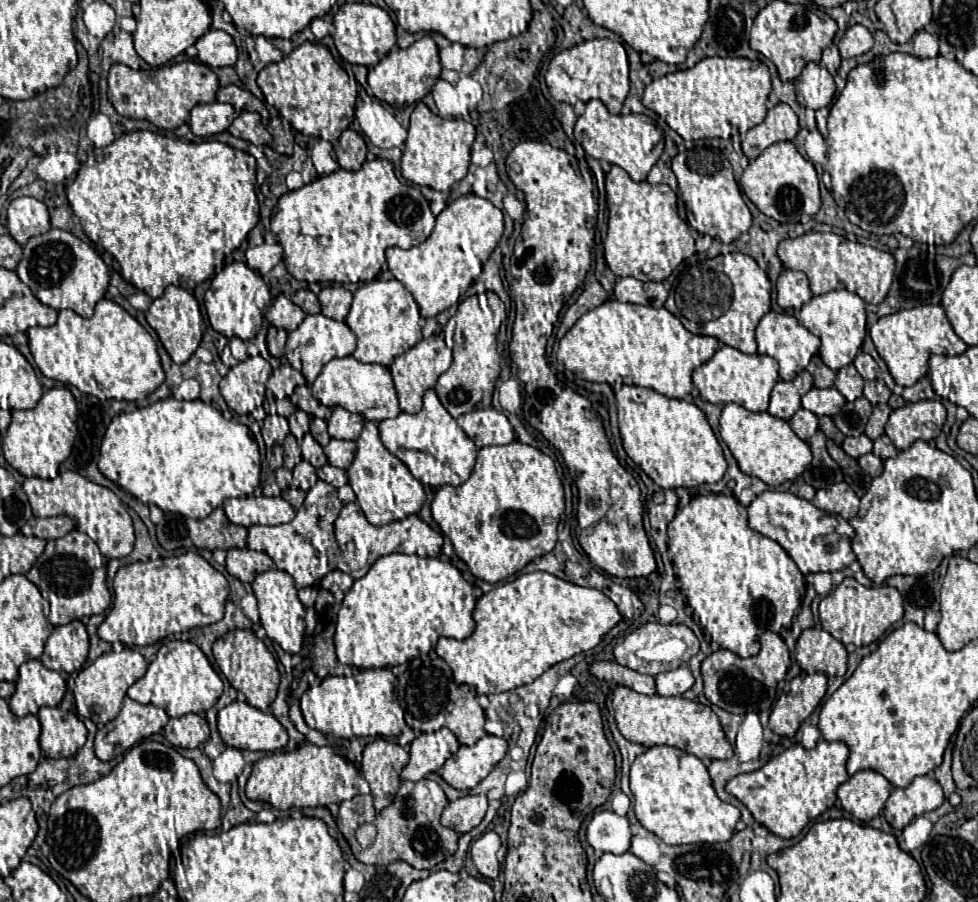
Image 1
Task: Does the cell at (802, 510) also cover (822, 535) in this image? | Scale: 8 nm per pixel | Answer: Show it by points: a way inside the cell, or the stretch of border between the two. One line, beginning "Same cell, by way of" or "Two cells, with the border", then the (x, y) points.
Same cell, by way of (814, 523)

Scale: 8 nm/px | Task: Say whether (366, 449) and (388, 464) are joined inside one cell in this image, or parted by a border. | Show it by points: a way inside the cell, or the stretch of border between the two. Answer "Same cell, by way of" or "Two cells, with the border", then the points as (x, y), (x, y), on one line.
Same cell, by way of (376, 458)

